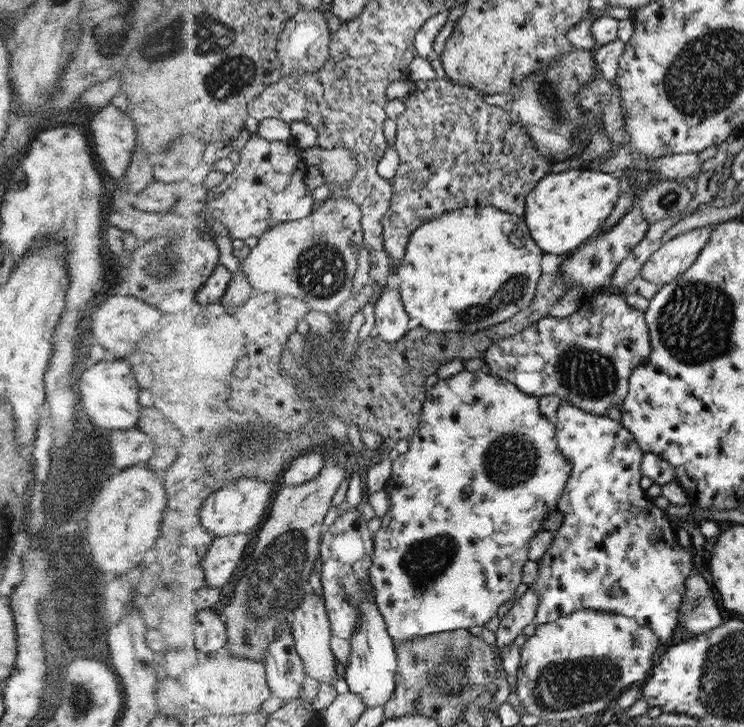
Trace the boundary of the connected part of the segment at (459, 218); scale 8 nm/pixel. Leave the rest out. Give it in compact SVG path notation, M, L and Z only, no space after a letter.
M462 208L462 210L456 210L456 212L446 212L438 218L434 218L432 222L424 225L424 228L419 228L420 232L416 231L416 236L412 238L408 248L408 256L403 262L397 266L396 273L401 278L401 293L403 294L403 301L406 310L410 312L410 316L414 318L417 325L429 328L434 332L448 332L459 330L470 330L470 332L476 332L476 330L484 330L489 326L500 324L509 318L512 318L517 312L520 312L523 308L526 308L532 302L534 298L534 291L540 274L542 274L542 268L540 268L540 262L542 262L542 248L539 247L534 237L531 236L530 228L525 220L521 220L519 216L512 213L504 212L503 210L496 210L496 208Z

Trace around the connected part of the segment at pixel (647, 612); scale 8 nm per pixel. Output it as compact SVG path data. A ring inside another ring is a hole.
M563 402L558 407L553 423L559 451L571 463L572 471L557 508L563 514L563 521L553 532L553 541L538 562L537 581L530 586L540 595L533 622L537 626L551 623L581 609L606 614L622 613L651 628L660 640L668 641L679 624L678 609L682 605L684 583L692 575L693 554L678 544L670 522L640 488L644 452L621 421L612 420L607 415L593 415Z

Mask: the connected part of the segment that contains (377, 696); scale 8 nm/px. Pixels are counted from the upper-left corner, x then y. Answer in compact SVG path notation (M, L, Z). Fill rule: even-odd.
M372 578L363 582L367 588L367 596L360 607L361 626L353 640L353 655L347 667L345 679L350 690L363 696L369 708L387 704L397 691L397 677L401 664L395 638L389 632L387 620L380 611L379 597Z

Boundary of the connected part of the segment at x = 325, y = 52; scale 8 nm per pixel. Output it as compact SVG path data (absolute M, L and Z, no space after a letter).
M302 6L302 12L284 29L279 42L279 55L288 74L297 71L300 71L300 74L320 72L328 64L331 58L333 35L330 33L330 24L326 17L325 11Z

